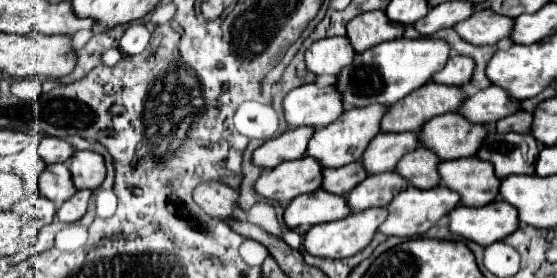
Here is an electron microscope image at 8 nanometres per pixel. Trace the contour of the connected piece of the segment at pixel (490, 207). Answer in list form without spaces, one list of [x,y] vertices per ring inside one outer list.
[[[495,200],[479,208],[457,206],[449,212],[449,230],[481,246],[503,240],[517,230],[517,224],[515,208],[505,200]]]

